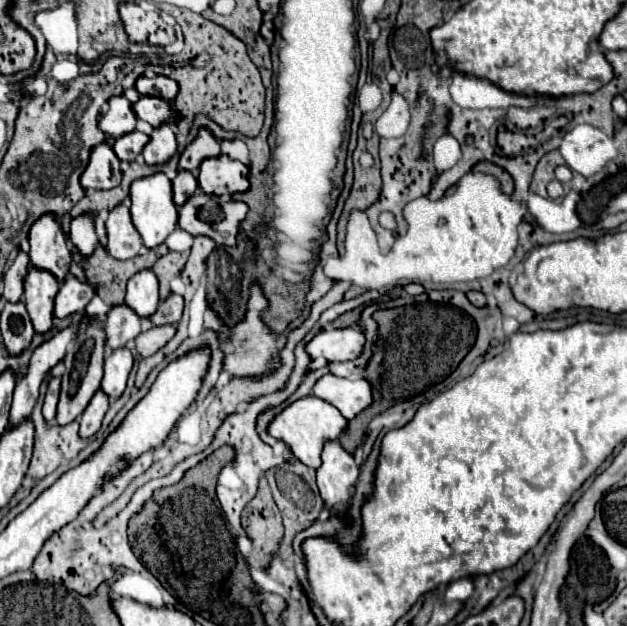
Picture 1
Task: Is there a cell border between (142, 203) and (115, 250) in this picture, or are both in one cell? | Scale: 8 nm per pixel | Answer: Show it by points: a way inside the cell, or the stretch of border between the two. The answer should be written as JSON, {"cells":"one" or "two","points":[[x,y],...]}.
{"cells":"two","points":[[130,208],[133,223],[135,224],[135,227],[137,228],[137,231],[139,232],[141,239],[143,240],[145,250]]}

